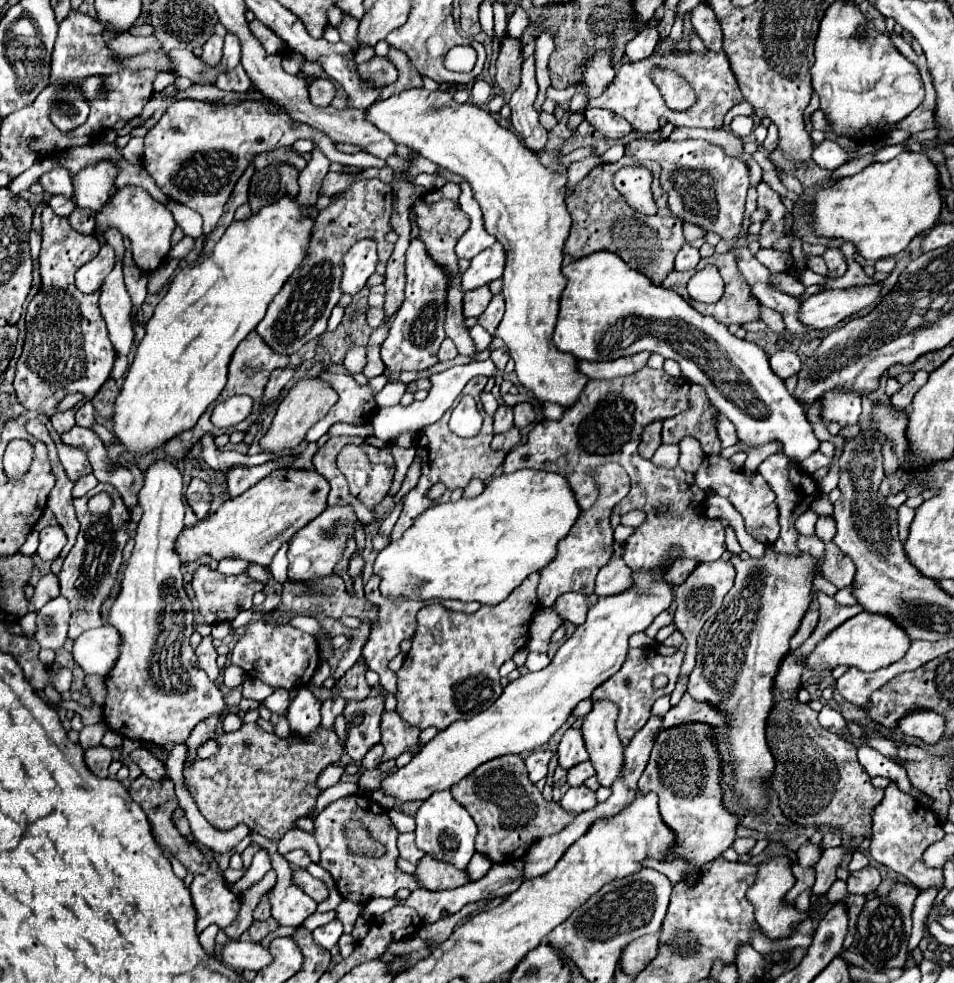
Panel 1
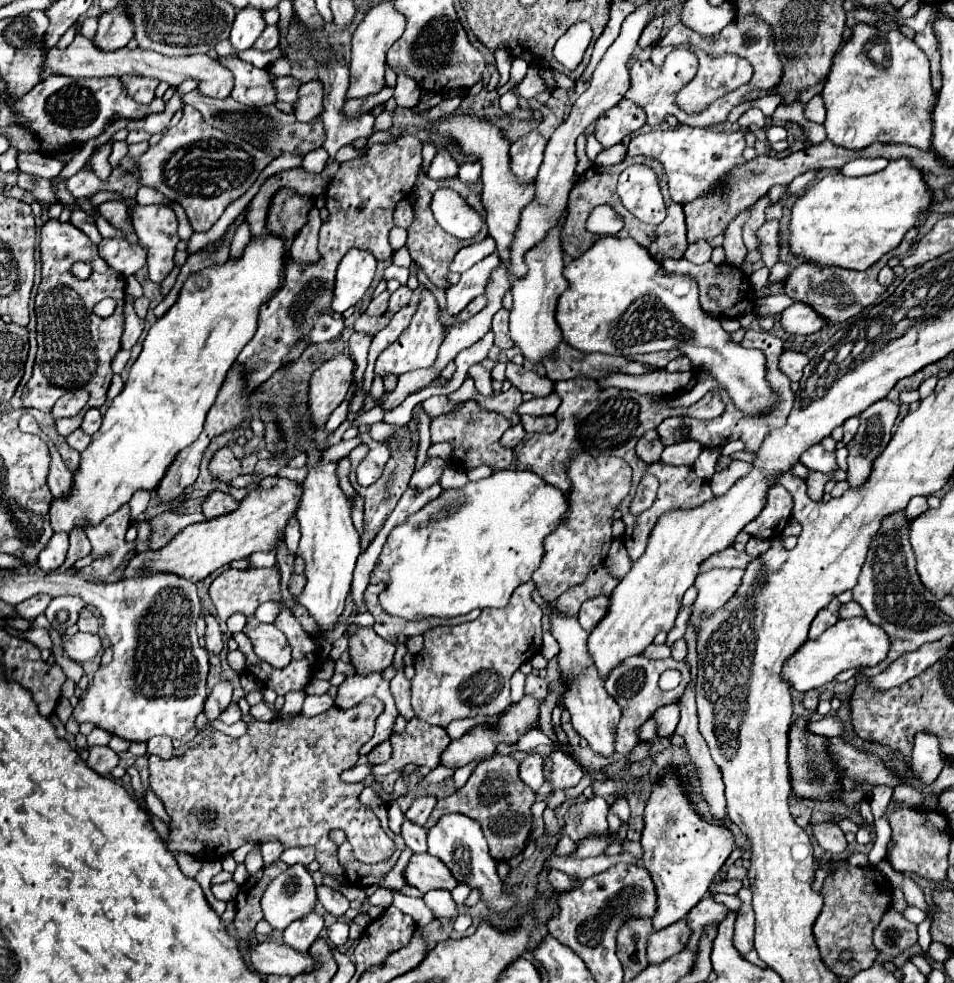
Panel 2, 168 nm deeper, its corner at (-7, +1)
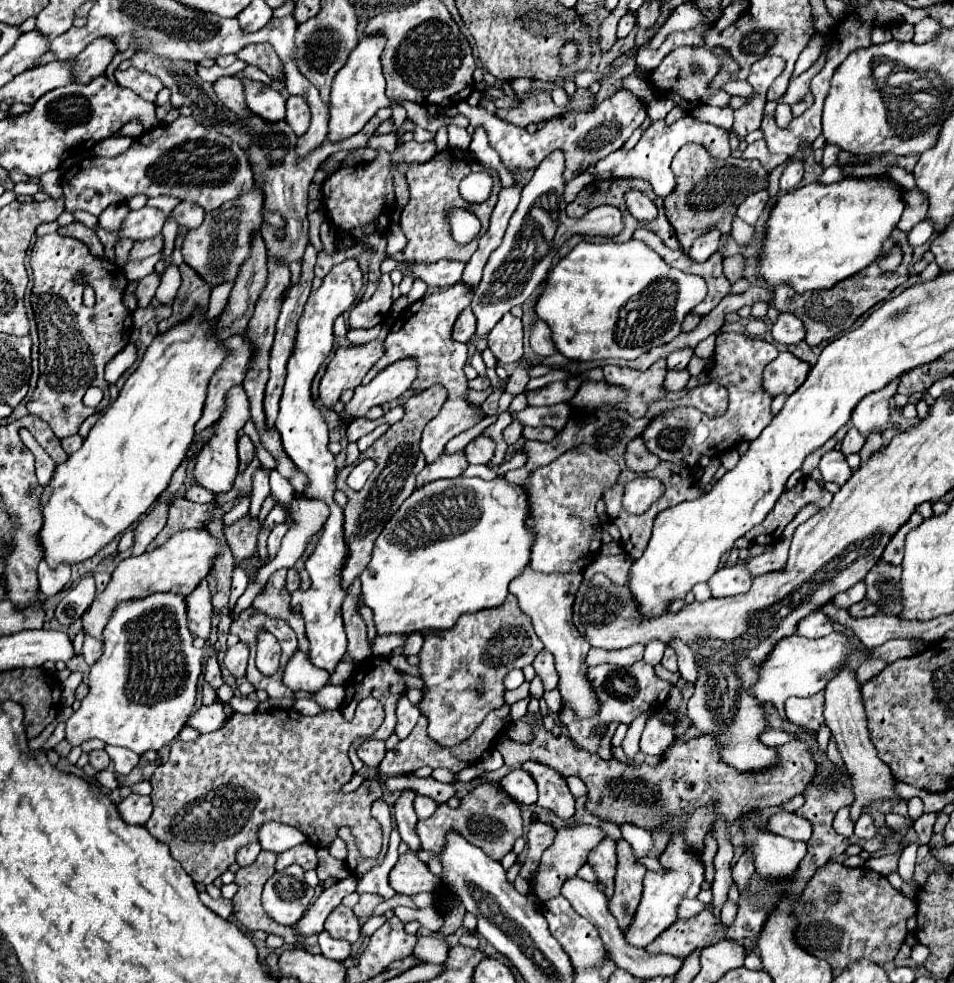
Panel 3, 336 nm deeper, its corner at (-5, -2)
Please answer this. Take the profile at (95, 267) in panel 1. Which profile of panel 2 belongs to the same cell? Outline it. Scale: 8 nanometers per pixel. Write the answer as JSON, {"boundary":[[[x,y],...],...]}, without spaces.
{"boundary":[[[103,239],[99,243],[99,255],[107,261],[109,267],[113,267],[115,271],[127,275],[135,275],[143,265],[145,265],[145,249],[143,245],[135,243],[131,245],[125,239]]]}

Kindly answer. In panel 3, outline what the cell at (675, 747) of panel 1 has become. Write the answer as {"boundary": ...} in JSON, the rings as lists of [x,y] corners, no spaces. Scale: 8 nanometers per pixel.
{"boundary":[[[673,836],[671,844],[667,846],[667,850],[661,854],[659,860],[669,872],[667,874],[657,874],[657,872],[645,874],[641,902],[635,910],[633,922],[629,924],[629,928],[623,930],[625,940],[635,948],[645,948],[647,944],[651,944],[663,930],[667,930],[677,920],[679,902],[683,898],[697,898],[697,894],[701,892],[705,866],[699,856],[689,856],[689,852],[685,852],[685,846],[681,844],[681,836]]]}

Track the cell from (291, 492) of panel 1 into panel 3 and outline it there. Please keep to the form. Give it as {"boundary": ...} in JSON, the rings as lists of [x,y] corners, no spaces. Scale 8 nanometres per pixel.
{"boundary":[[[185,530],[171,536],[163,546],[159,546],[153,552],[145,552],[141,556],[131,556],[131,558],[121,560],[117,568],[113,570],[113,578],[109,586],[101,594],[97,594],[89,612],[85,612],[83,628],[81,628],[83,634],[101,638],[101,632],[105,630],[113,610],[125,600],[147,598],[157,592],[171,592],[171,594],[187,596],[209,574],[211,564],[219,556],[221,556],[219,542],[215,540],[215,536],[211,536],[209,530]]]}

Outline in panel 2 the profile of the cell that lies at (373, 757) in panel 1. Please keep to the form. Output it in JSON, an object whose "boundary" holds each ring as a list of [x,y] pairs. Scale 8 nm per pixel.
{"boundary":[[[383,741],[381,745],[377,745],[377,747],[367,755],[367,759],[369,759],[371,765],[383,763],[383,761],[387,761],[389,757],[391,757],[391,743],[389,743],[389,741]]]}

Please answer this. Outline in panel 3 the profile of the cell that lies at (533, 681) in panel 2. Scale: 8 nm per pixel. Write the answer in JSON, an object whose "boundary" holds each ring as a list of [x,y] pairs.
{"boundary":[[[531,714],[525,716],[535,730],[535,740],[533,744],[519,744],[513,740],[503,740],[495,746],[501,756],[505,758],[505,764],[509,768],[517,768],[519,764],[533,760],[539,764],[545,764],[557,772],[561,772],[561,776],[579,776],[585,786],[587,786],[587,802],[585,802],[585,810],[593,816],[597,816],[599,820],[607,820],[613,822],[617,826],[621,824],[635,824],[639,828],[645,828],[649,832],[653,830],[665,830],[669,836],[673,834],[681,834],[685,840],[685,846],[695,852],[701,854],[705,848],[705,836],[713,830],[713,824],[721,818],[727,824],[735,822],[737,818],[753,812],[753,810],[761,810],[761,808],[769,808],[769,806],[779,806],[783,802],[789,802],[795,794],[803,794],[807,784],[813,780],[815,776],[815,762],[813,756],[807,748],[807,744],[799,742],[799,740],[791,740],[783,746],[777,748],[777,764],[765,768],[765,772],[739,772],[735,770],[731,764],[723,762],[717,750],[717,740],[709,734],[699,734],[693,736],[689,740],[673,740],[673,744],[665,750],[665,754],[661,756],[661,760],[655,766],[649,764],[633,764],[633,762],[621,762],[617,758],[611,760],[603,760],[599,758],[599,754],[591,754],[583,748],[577,748],[569,736],[553,736],[551,732],[547,732],[543,728],[543,722],[535,722]]]}

